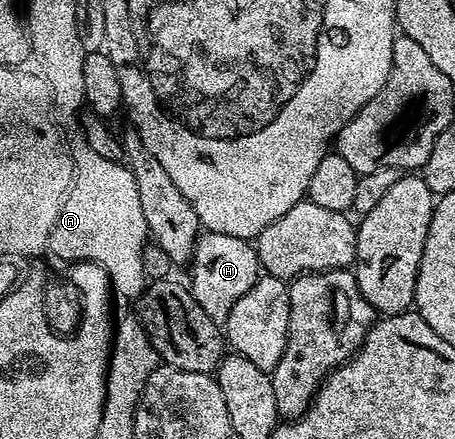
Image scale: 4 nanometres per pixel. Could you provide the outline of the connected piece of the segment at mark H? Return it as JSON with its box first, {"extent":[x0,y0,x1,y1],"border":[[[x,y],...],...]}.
{"extent":[187,232,263,324],"border":[[[205,232],[198,237],[188,270],[187,285],[195,296],[195,304],[219,324],[224,324],[227,316],[231,316],[231,308],[235,308],[239,296],[243,296],[263,273],[256,245],[239,236],[223,236],[223,232]]]}

